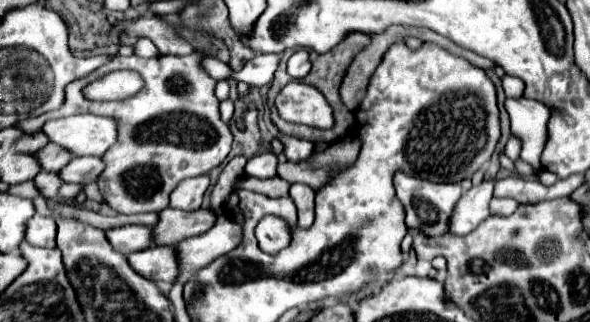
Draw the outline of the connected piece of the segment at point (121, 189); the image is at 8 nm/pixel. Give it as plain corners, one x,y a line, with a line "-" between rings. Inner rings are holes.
198,51
186,57
158,55
152,59
116,55
106,67
100,67
88,77
66,85
66,103
62,109
24,119
16,127
22,133
34,133
40,131
46,119
54,117
78,113
112,117
118,127
118,137
116,143
102,155
106,167
96,181
102,201
118,215
158,213
168,207
168,195
182,179
210,173
210,169
218,167
230,153
232,133
220,119
218,99
214,95
216,81
202,71
202,57
204,55
-
118,69
140,73
144,87
124,101
90,101
82,95
86,85

